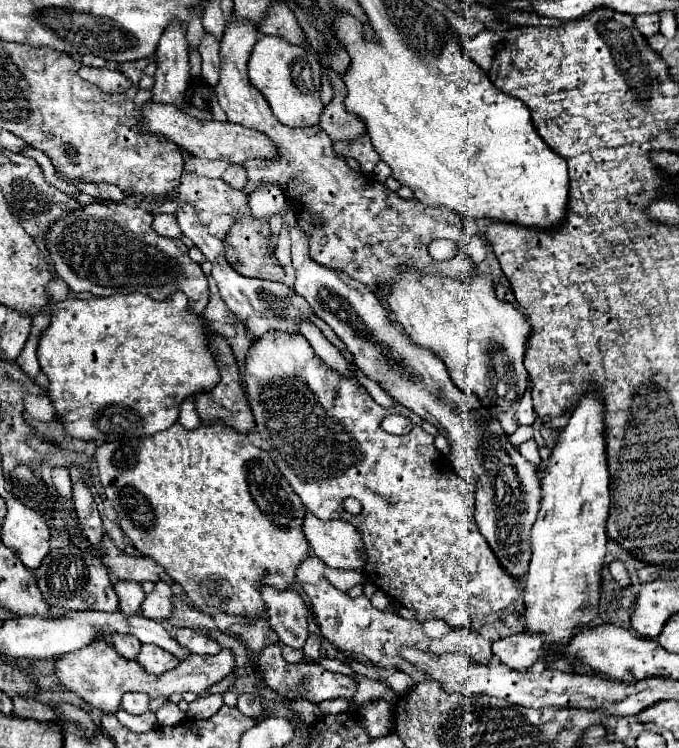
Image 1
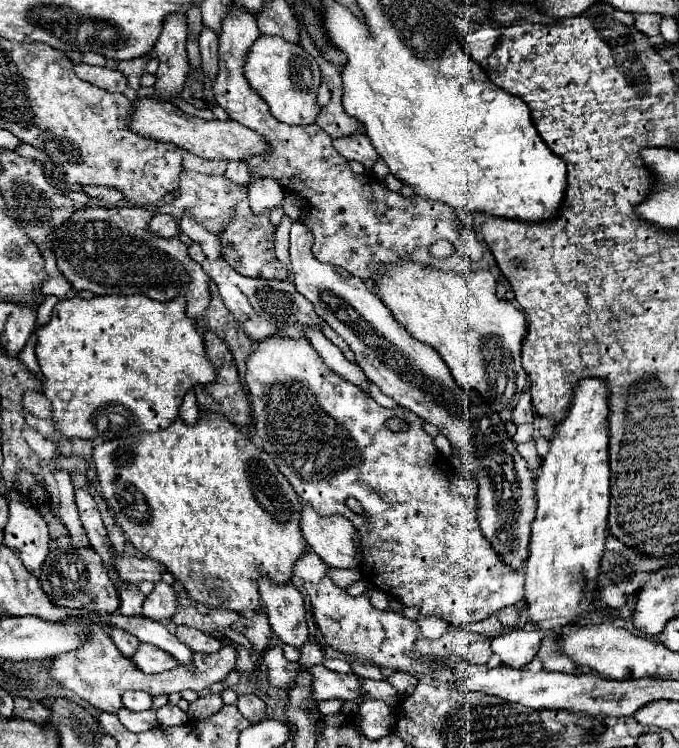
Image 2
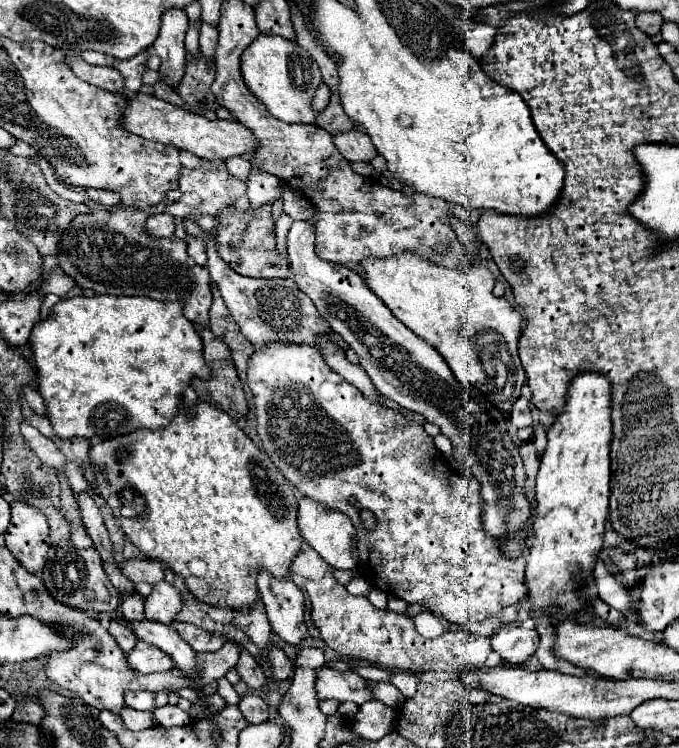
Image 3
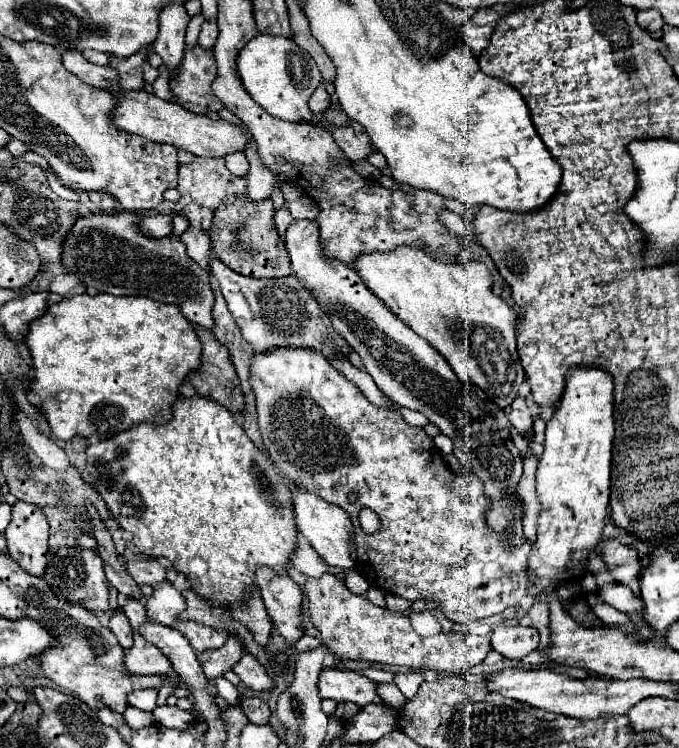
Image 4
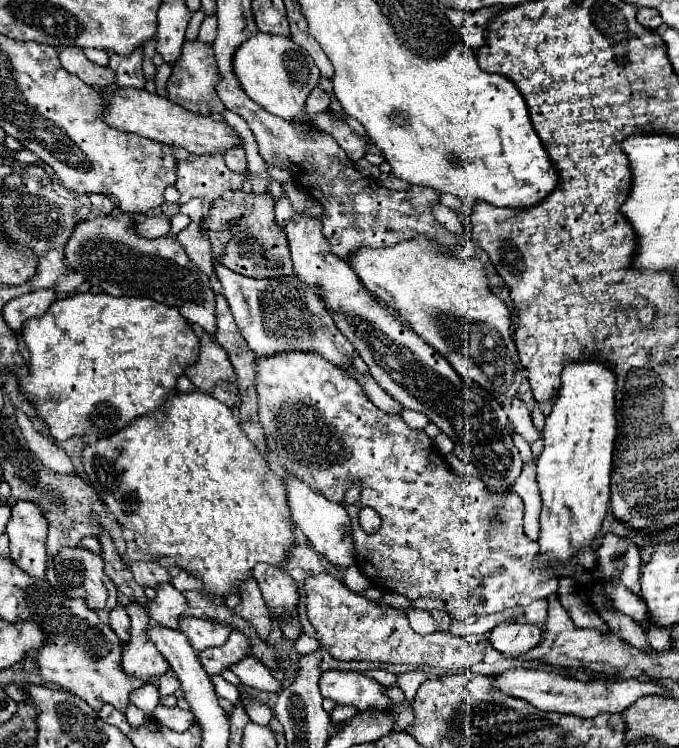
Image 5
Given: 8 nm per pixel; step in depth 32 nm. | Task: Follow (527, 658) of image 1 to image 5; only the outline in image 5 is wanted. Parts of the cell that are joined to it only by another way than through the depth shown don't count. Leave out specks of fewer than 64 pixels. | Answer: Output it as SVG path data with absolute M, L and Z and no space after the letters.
M518 620L506 622L490 632L490 642L498 652L518 658L540 642L540 628L534 624L522 624Z

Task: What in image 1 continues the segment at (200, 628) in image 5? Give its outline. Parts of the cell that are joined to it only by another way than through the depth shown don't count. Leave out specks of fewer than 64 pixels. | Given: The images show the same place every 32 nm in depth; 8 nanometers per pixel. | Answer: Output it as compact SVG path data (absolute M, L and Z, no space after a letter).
M178 628L174 632L174 638L178 640L178 644L182 644L190 654L218 654L220 648L214 640L210 640L204 634L198 634L192 628Z

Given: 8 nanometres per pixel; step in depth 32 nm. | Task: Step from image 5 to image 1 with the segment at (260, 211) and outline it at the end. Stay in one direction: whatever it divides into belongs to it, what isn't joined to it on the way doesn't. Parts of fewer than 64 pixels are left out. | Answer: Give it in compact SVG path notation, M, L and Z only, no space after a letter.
M242 216L240 222L232 226L230 236L224 240L224 246L226 246L226 260L238 274L242 274L246 278L282 282L284 270L278 264L278 260L274 258L274 250L270 244L270 228L268 228L266 220L256 220L254 216Z

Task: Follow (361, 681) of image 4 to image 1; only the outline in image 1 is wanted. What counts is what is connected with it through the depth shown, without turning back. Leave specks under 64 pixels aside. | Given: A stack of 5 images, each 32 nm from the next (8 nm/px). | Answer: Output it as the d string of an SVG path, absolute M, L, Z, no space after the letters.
M278 644L262 648L262 652L258 654L256 666L264 674L266 686L270 686L272 690L280 692L288 700L302 698L302 700L310 700L314 704L320 704L324 700L334 700L334 698L348 698L348 700L352 700L352 696L356 692L356 680L350 678L350 676L328 672L320 664L288 664L288 662L284 662Z

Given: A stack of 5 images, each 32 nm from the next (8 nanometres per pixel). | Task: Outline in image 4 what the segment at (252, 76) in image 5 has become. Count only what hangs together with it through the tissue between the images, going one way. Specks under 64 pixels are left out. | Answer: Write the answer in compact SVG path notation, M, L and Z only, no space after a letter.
M258 34L238 54L238 74L250 96L272 116L286 122L310 122L314 112L308 108L308 100L322 76L314 58L298 48L290 38Z

